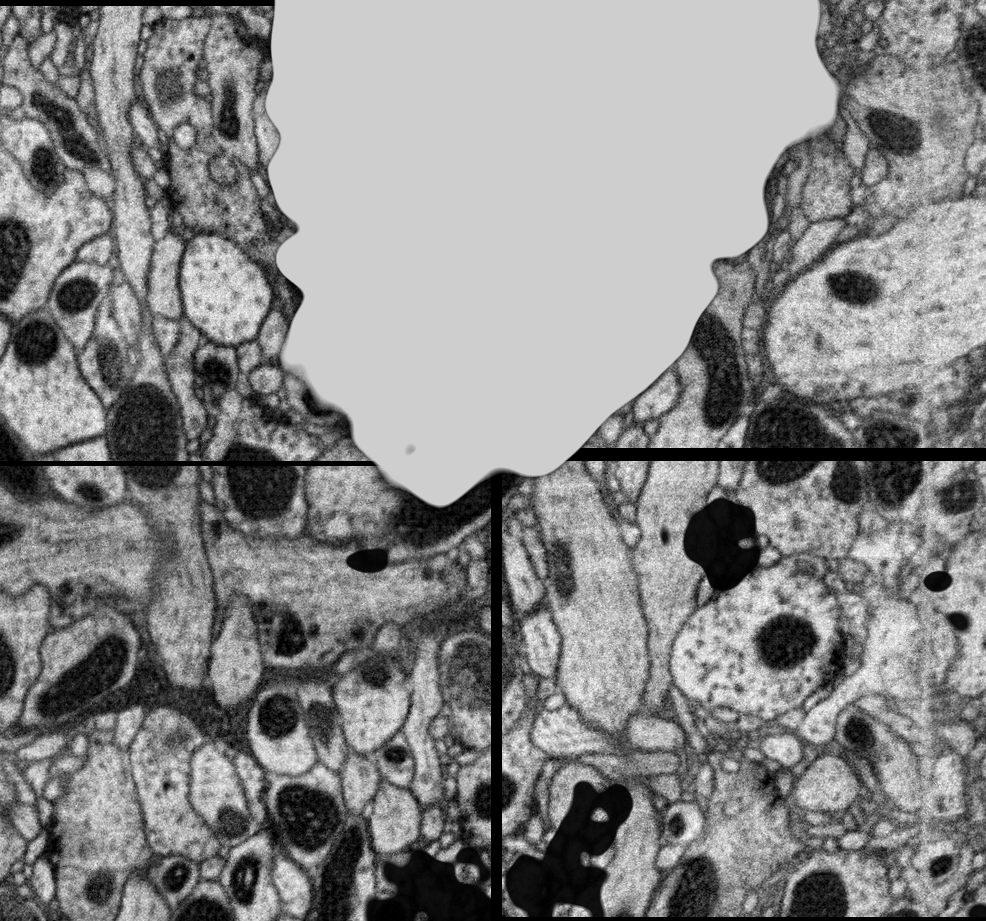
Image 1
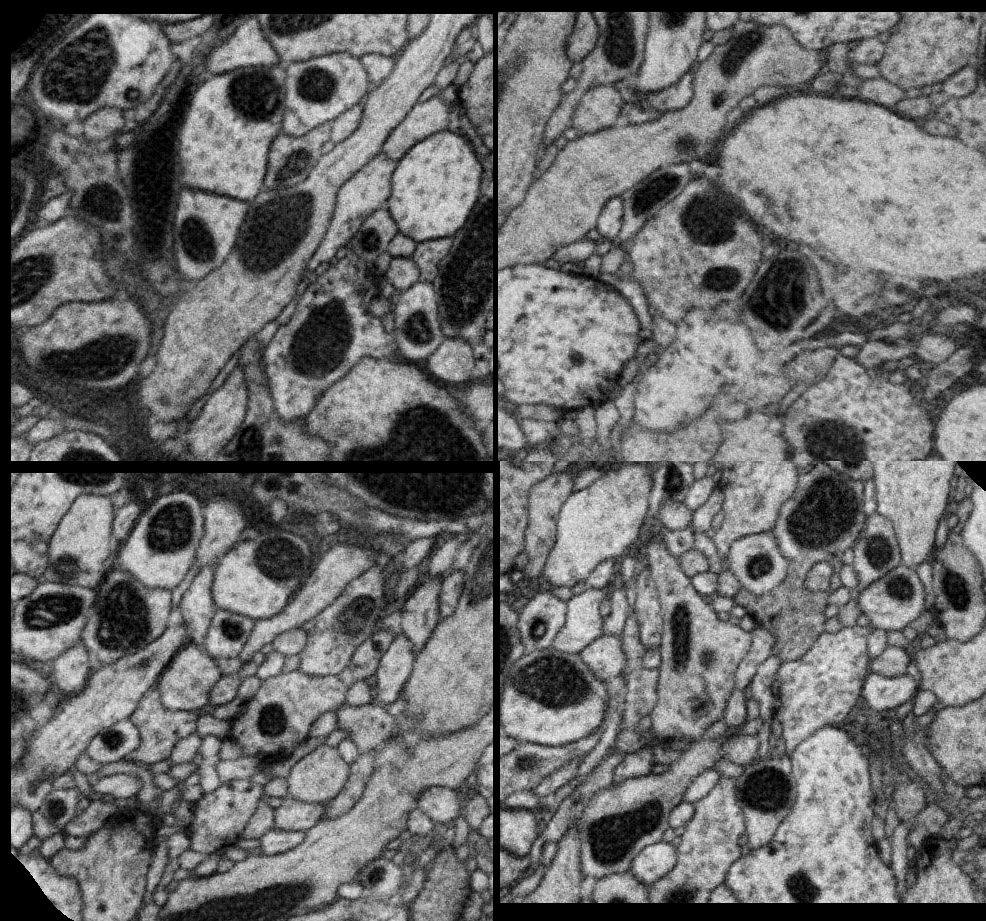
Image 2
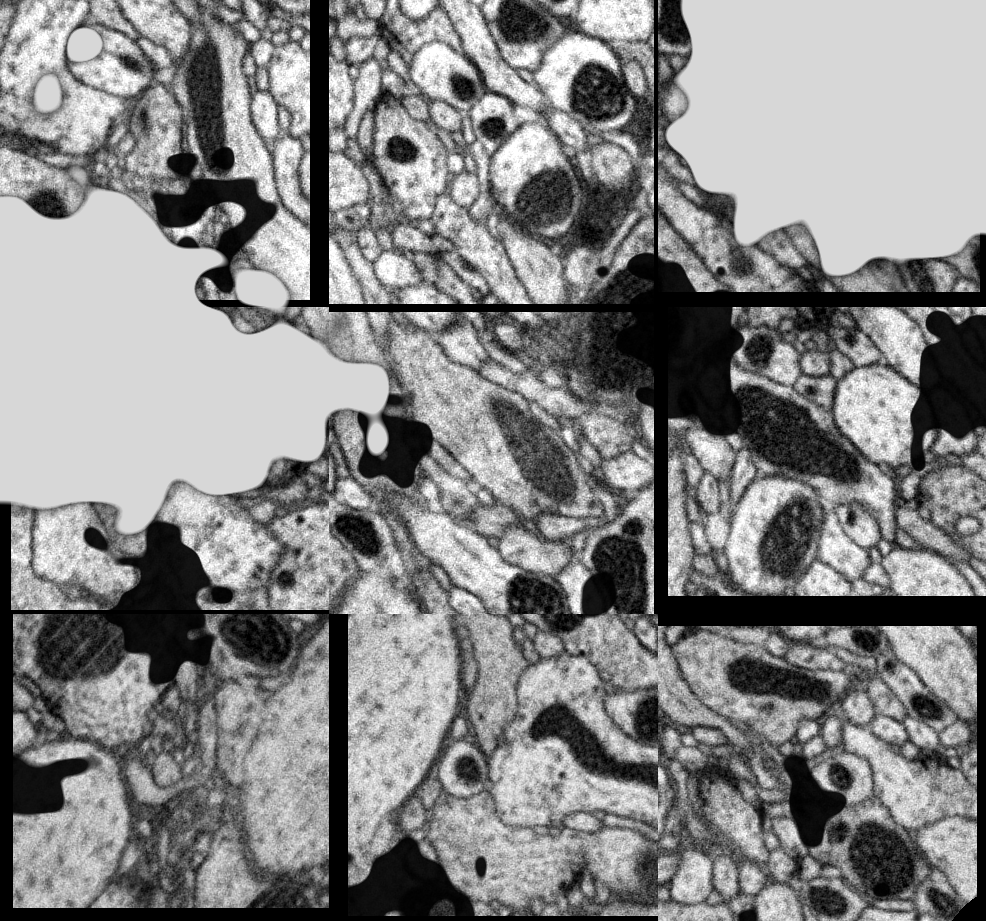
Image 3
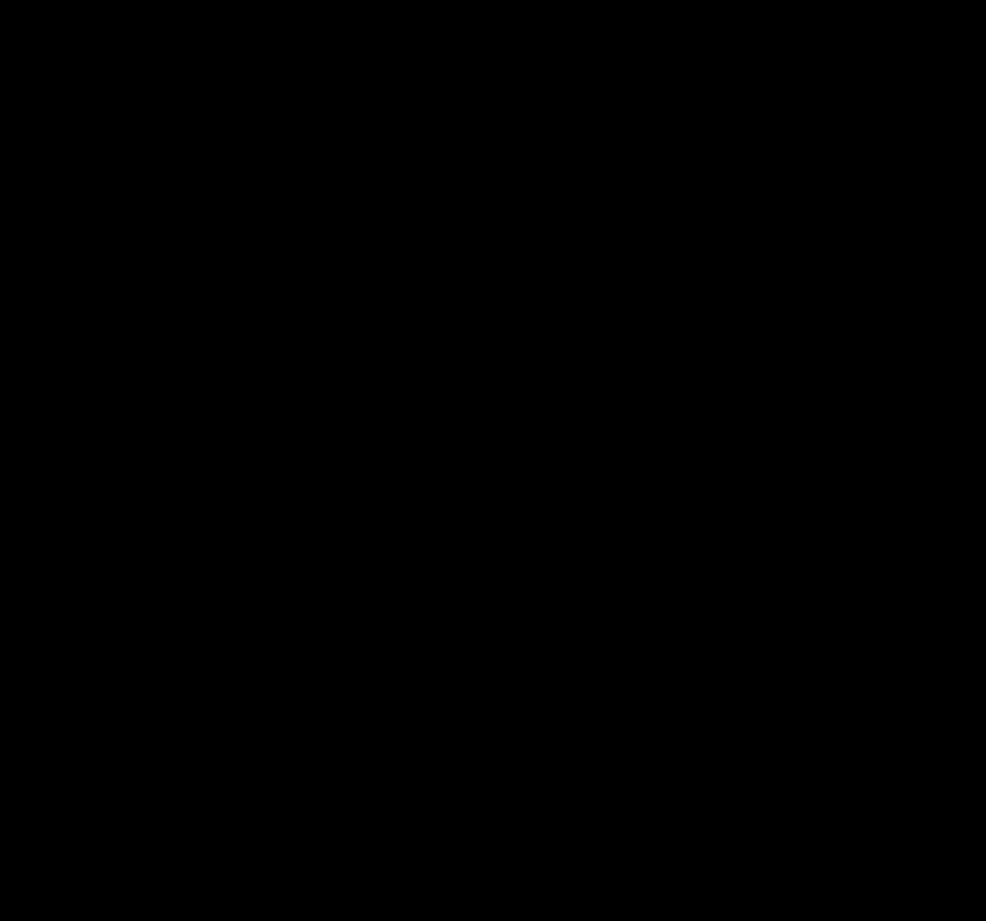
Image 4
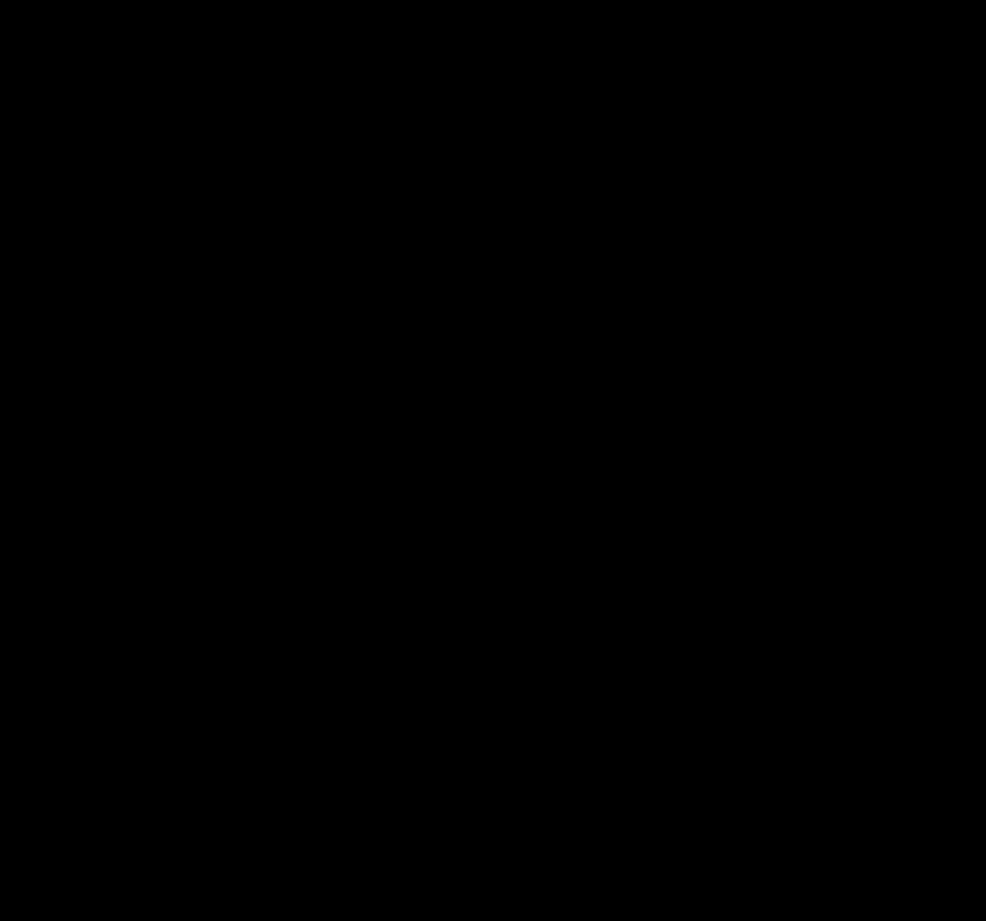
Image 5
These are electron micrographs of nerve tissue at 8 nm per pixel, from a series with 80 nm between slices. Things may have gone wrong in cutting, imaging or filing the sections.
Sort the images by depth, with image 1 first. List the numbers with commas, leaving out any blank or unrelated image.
1, 2, 3

